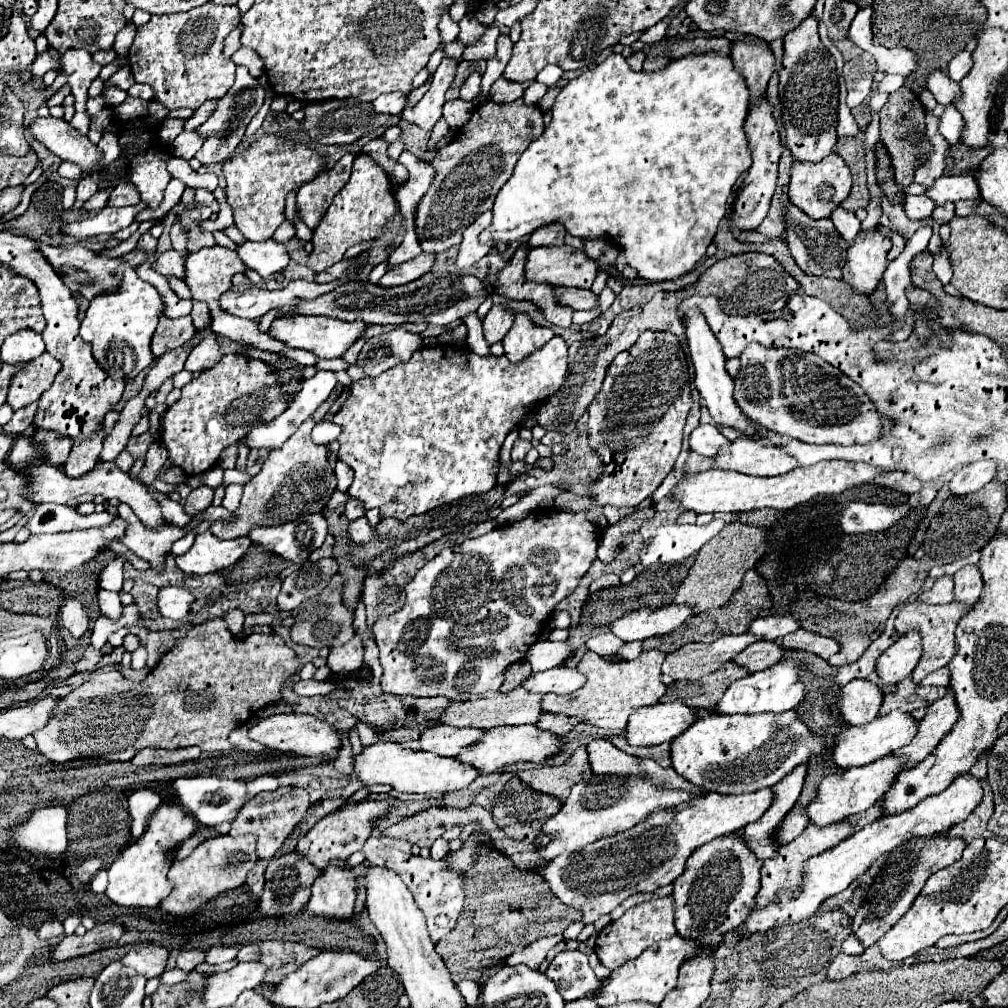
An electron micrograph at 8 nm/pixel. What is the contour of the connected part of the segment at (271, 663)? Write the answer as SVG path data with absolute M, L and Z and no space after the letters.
M215 618L205 624L195 625L189 634L177 640L175 646L141 682L127 680L117 670L109 670L81 684L61 698L53 712L53 718L49 720L49 726L37 730L33 736L37 740L39 752L51 762L69 762L77 758L105 758L113 762L127 762L143 748L177 750L199 746L207 752L231 752L233 746L229 742L229 732L245 724L247 718L251 718L267 704L279 700L283 684L291 682L297 668L299 658L281 640L281 636L253 634L241 642L229 632L227 624L221 618Z

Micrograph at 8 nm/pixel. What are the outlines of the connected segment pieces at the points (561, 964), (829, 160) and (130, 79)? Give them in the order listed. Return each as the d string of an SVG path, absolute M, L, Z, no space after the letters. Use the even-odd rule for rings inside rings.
M579 950L559 952L547 968L547 976L557 984L565 1002L583 998L601 986L601 980L589 966L589 958Z
M831 152L821 162L793 162L791 166L791 184L789 184L789 200L801 208L809 218L829 218L833 208L841 204L851 190L851 172L845 160Z
M126 65L120 68L106 82L104 82L103 91L109 86L117 86L120 89L127 91L133 84L135 84L134 77L131 73L130 67Z

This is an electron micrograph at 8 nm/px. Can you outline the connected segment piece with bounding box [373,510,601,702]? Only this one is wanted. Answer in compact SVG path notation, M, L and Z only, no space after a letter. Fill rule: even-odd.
M533 510L519 522L441 550L407 584L405 608L393 616L379 618L373 626L383 666L383 692L419 698L445 696L461 702L489 690L499 690L507 666L525 660L525 652L537 642L543 622L577 588L579 580L597 560L599 534L597 524L587 518L587 512Z

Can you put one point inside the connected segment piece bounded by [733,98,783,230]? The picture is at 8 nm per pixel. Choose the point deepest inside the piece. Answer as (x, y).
(752, 204)

